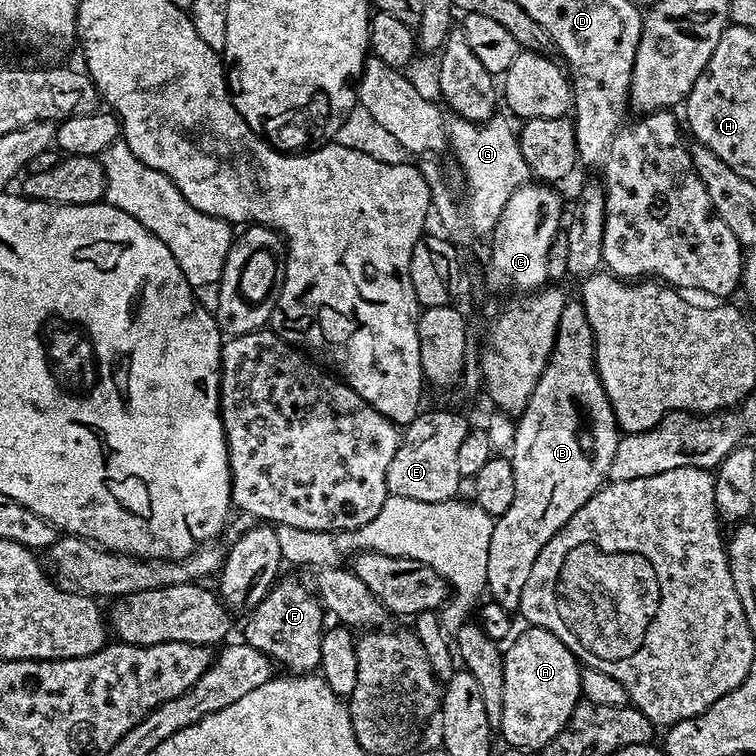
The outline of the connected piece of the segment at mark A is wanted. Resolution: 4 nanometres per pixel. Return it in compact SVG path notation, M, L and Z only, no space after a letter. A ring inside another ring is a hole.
M531 626L525 629L520 637L517 635L507 645L509 648L504 652L506 690L502 694L502 722L498 732L504 735L503 743L507 747L539 750L563 730L570 714L581 703L582 665L558 637L550 634L550 630Z

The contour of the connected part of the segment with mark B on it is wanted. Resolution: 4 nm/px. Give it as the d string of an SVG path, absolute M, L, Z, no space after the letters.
M572 302L565 303L562 314L558 318L556 341L552 347L552 353L548 355L548 364L542 370L540 377L536 379L536 385L528 399L528 405L524 407L523 412L519 413L516 420L516 433L512 439L510 449L510 459L514 466L514 502L510 502L510 510L506 510L506 514L495 517L494 534L490 534L490 559L486 562L487 595L494 602L498 602L498 606L502 606L511 613L515 613L520 607L522 589L526 587L526 582L530 579L530 569L534 566L534 558L538 558L542 546L546 546L546 542L550 542L550 538L554 538L554 534L558 534L558 530L562 526L566 526L566 522L570 522L570 518L574 518L574 514L578 514L578 510L582 510L582 506L586 506L586 502L591 496L598 489L603 488L608 480L610 462L616 453L622 433L616 426L616 419L612 416L612 407L608 405L608 399L604 393L600 376L596 373L595 346L596 343L592 337L592 327L586 318L586 310L583 304L579 302L573 302L573 304Z

